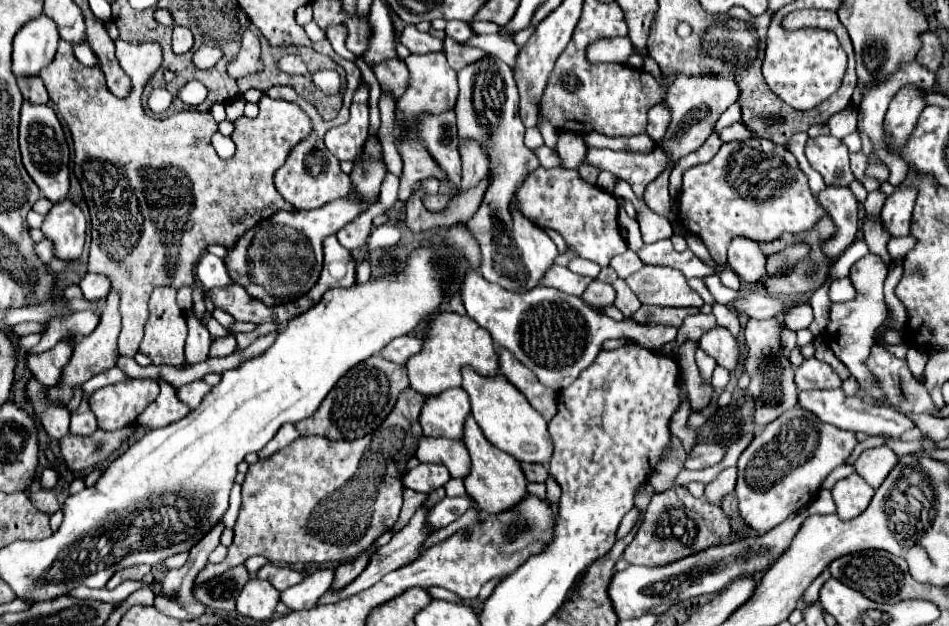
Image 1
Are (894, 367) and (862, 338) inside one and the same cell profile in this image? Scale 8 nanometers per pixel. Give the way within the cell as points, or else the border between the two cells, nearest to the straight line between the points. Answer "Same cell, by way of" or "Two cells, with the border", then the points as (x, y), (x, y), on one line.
Two cells, with the border (875, 345), (872, 346), (868, 356), (867, 365), (871, 373), (877, 378), (877, 383), (887, 394), (890, 406)

